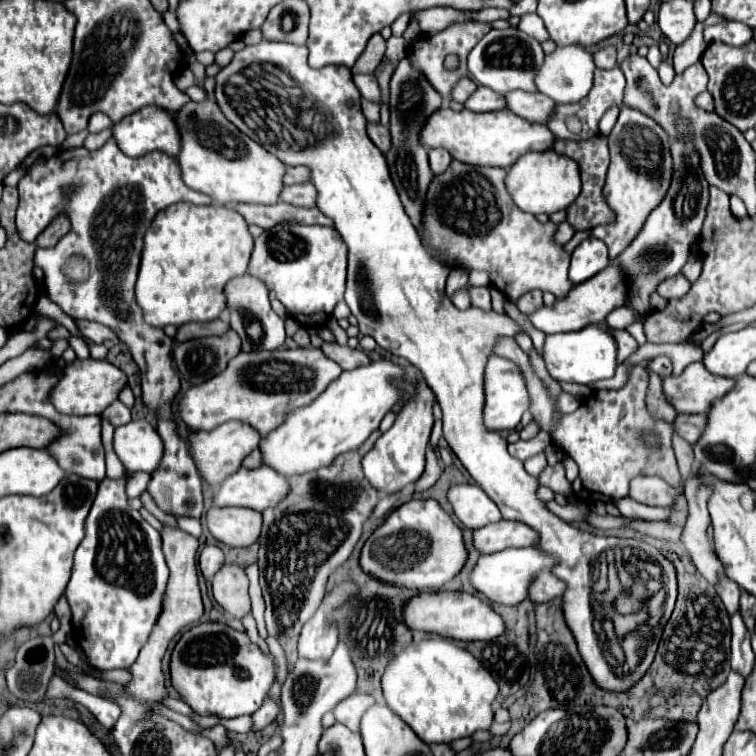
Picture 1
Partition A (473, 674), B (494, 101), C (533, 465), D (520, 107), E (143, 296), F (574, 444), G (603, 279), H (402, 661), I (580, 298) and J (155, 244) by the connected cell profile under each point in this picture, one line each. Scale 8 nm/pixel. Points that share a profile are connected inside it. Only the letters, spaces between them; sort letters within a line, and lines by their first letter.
A H
B
C
D
E J
F
G I

